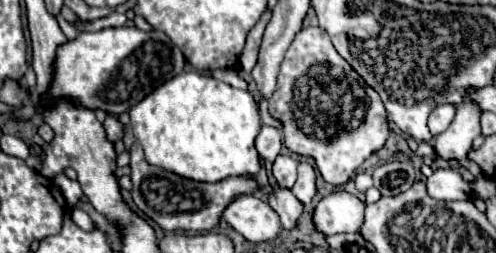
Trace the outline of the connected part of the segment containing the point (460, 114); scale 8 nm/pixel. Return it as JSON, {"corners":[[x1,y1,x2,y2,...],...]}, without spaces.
{"corners":[[464,102,456,108,456,118,452,124,438,136,434,136,436,154,444,160,458,158,464,160,468,150,472,148,474,138,480,134,480,108,472,106,472,102]]}

